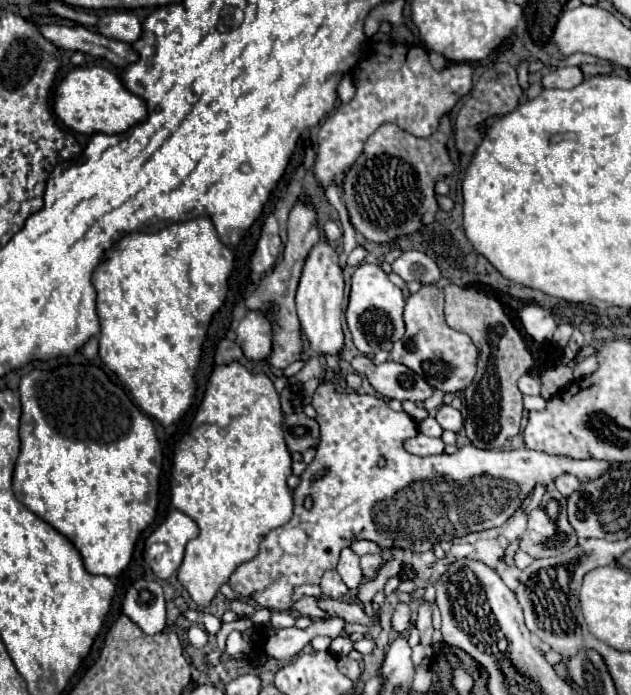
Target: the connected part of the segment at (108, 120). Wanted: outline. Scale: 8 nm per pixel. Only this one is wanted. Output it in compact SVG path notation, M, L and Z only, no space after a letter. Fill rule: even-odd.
M102 66L70 70L54 90L52 108L68 128L80 134L126 132L130 126L138 124L148 114L144 100L130 94L124 88L122 80Z

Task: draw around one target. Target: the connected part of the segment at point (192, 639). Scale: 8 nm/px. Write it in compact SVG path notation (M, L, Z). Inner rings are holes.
M199 626L188 628L186 635L189 643L195 647L202 647L209 640L209 634Z

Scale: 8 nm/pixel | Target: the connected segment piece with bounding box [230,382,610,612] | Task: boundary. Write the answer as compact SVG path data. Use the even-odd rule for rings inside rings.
M322 382L314 394L314 400L312 400L312 406L316 410L316 422L320 424L320 444L316 448L316 458L312 460L312 464L306 466L306 470L302 472L300 476L300 484L292 490L294 492L294 518L284 526L284 528L302 528L304 534L306 534L306 544L304 544L304 550L300 550L300 554L288 554L280 548L278 544L278 536L284 528L278 528L278 530L272 530L270 534L264 536L264 540L260 542L260 552L254 560L238 566L238 570L230 576L230 586L242 594L244 598L250 598L254 600L258 606L262 608L268 608L268 610L278 610L278 612L286 612L286 610L292 610L292 604L294 600L290 598L292 590L300 584L320 584L320 578L326 570L334 570L336 568L340 552L343 548L349 547L352 540L360 540L360 538L366 538L366 540L372 540L376 544L380 544L380 548L392 548L392 546L398 546L398 548L404 548L404 550L414 550L414 552L426 552L430 550L430 546L434 546L436 542L440 540L452 540L452 538L458 538L458 536L466 536L470 532L478 532L478 530L486 530L486 528L496 528L496 526L502 526L522 504L522 500L532 492L532 488L538 484L538 482L546 482L548 486L554 484L554 478L560 476L560 474L574 474L578 478L598 478L600 474L604 474L608 468L610 468L610 462L602 462L602 460L572 460L572 458L564 458L564 456L550 456L550 454L544 454L544 452L536 452L536 450L528 450L528 448L520 448L520 450L510 450L510 452L502 452L502 450L480 450L476 446L464 446L460 448L456 454L440 454L440 456L414 456L414 454L408 454L404 450L404 440L413 438L419 433L418 427L412 416L408 416L406 412L394 412L380 396L370 396L370 394L358 394L358 392L344 392L344 394L338 394L334 384L330 382ZM380 458L386 458L386 466L378 466L378 460ZM310 498L312 500L312 508L306 510L304 508L304 500Z

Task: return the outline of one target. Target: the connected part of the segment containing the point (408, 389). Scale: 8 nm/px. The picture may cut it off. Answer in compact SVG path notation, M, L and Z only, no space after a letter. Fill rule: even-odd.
M361 355L352 360L352 368L358 374L364 374L374 390L384 398L394 398L400 402L424 402L432 396L432 388L404 364L392 360L374 364L368 356Z

